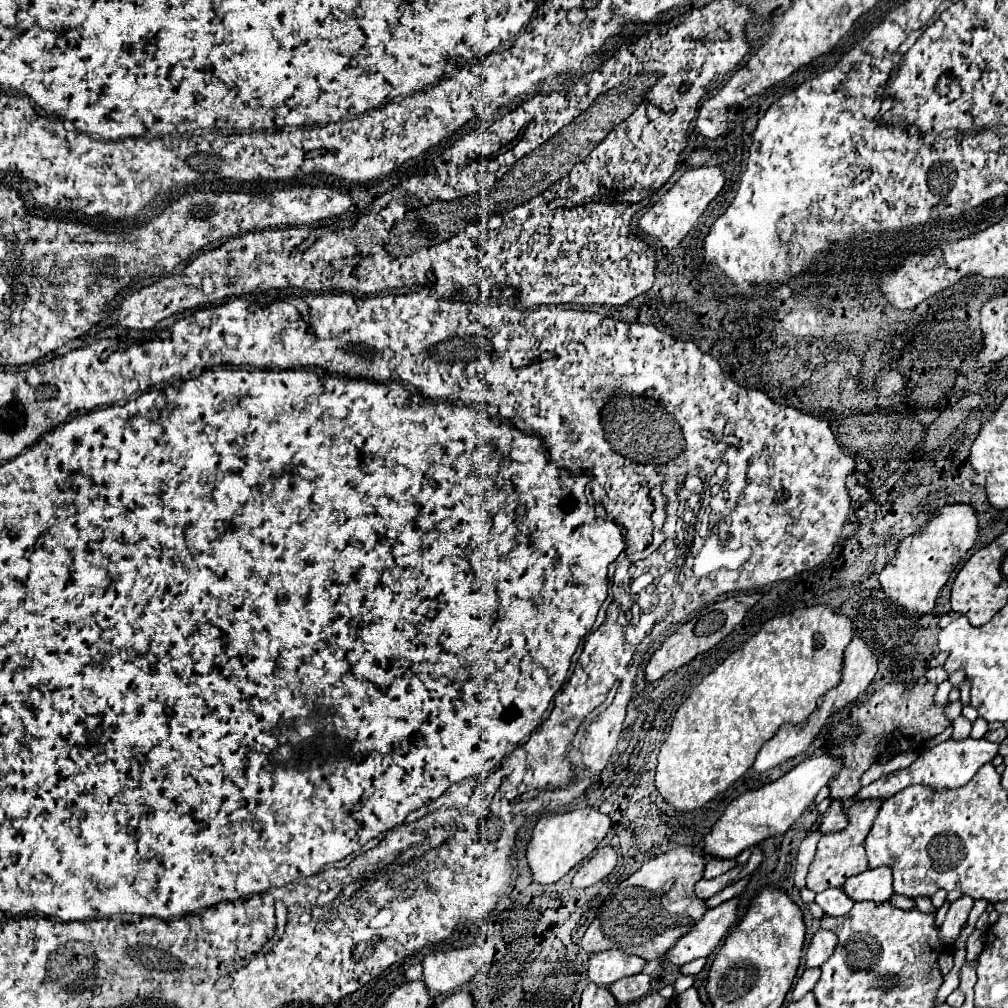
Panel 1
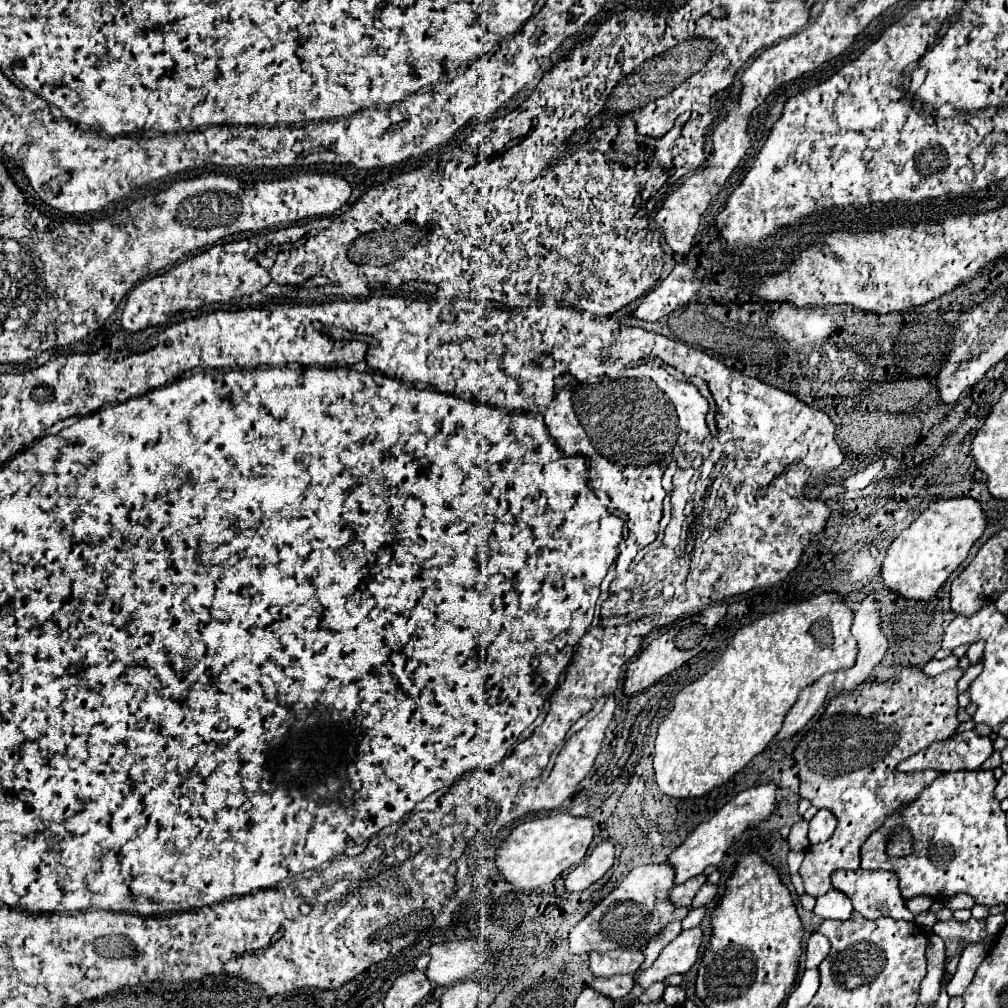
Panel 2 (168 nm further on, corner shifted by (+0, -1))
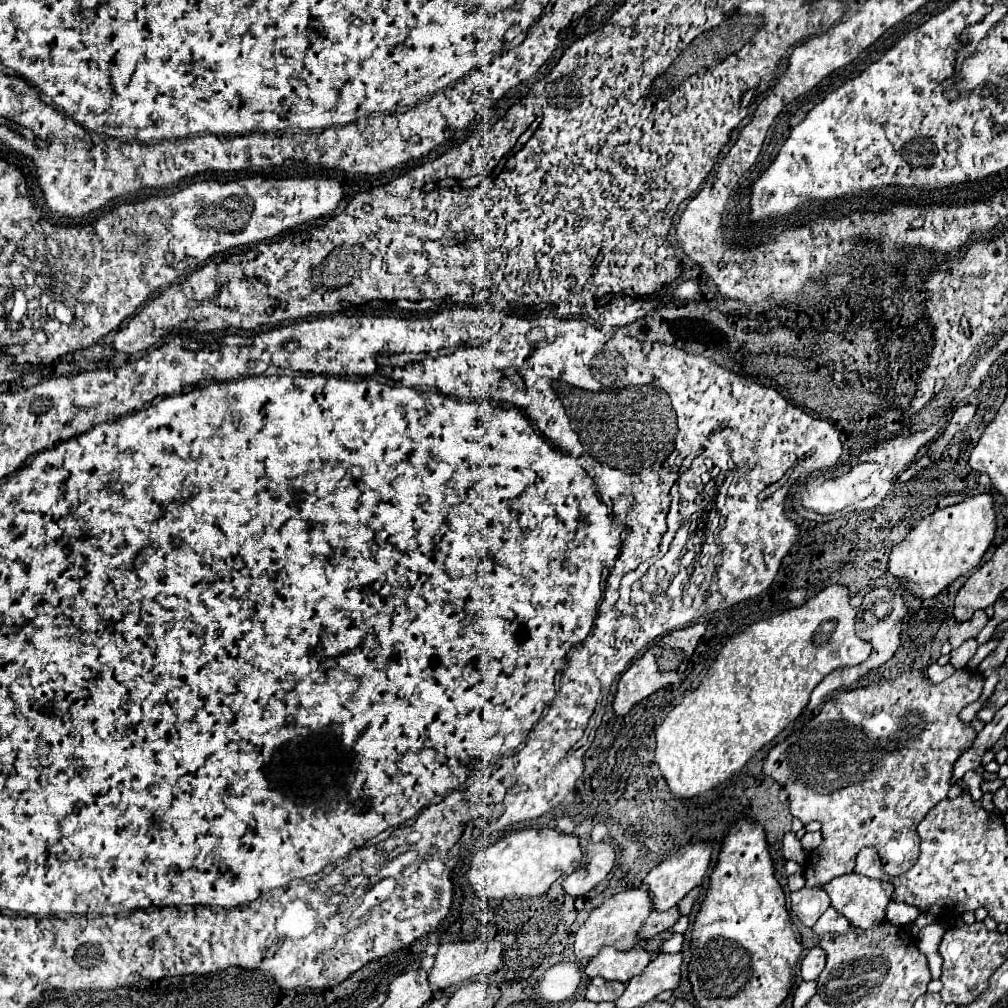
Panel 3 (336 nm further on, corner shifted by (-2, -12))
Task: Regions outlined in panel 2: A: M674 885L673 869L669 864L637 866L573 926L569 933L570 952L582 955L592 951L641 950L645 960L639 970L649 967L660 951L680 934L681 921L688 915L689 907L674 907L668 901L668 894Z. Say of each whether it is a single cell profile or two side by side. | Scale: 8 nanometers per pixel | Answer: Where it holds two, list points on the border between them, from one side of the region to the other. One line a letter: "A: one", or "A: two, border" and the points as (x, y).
A: two, border (680, 921), (675, 920), (664, 925), (645, 944), (643, 950)

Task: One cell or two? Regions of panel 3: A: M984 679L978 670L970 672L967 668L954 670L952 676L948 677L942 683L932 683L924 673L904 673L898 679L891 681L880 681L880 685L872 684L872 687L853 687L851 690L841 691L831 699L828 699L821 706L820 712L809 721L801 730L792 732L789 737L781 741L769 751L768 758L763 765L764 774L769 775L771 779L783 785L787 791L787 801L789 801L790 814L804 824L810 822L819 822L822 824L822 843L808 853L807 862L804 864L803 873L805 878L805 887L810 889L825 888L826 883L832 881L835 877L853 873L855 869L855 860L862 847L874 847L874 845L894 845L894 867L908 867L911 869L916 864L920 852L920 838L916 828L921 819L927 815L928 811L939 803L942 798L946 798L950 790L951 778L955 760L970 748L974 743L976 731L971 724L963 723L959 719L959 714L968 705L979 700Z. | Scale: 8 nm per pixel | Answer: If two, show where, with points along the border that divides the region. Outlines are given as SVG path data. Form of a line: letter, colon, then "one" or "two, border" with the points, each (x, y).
A: one

